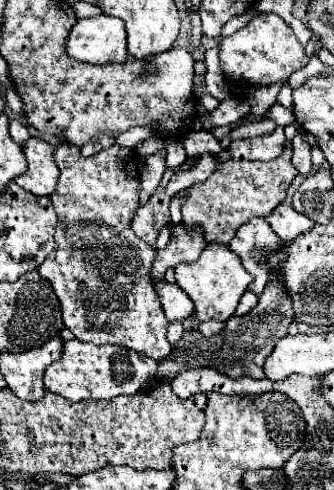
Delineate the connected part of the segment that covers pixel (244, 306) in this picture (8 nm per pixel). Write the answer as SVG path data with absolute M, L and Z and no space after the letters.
M249 291L245 292L240 299L234 316L243 316L244 314L247 314L250 310L252 310L252 308L254 308L254 306L256 306L257 303L258 296Z

